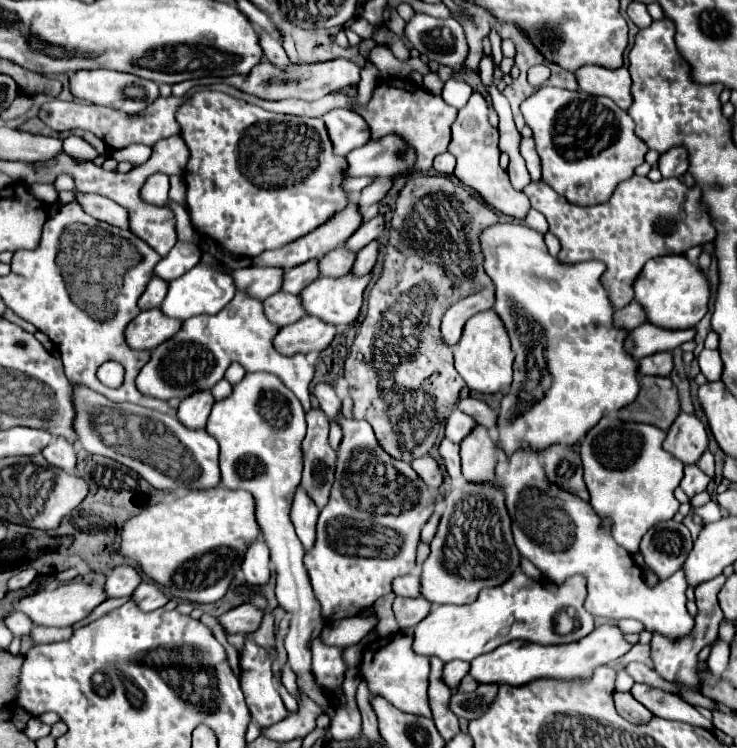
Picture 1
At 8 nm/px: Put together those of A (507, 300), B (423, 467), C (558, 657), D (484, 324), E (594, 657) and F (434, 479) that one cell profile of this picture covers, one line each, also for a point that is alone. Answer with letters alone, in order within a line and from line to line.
A
B F
C E
D

